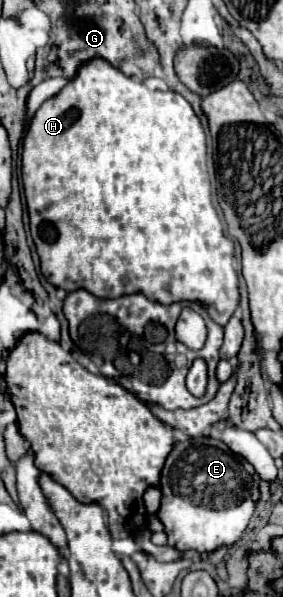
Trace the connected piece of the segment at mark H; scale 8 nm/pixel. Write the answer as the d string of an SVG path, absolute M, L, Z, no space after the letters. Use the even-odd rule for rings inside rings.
M93 59L85 63L71 79L71 83L63 87L63 91L59 91L59 95L47 99L39 107L23 139L23 187L29 207L31 235L39 253L41 273L45 275L45 279L55 287L65 289L67 293L75 289L87 289L101 299L115 299L127 293L143 293L147 299L161 305L171 305L177 301L197 301L207 307L209 317L217 325L225 327L239 305L239 279L233 269L235 243L223 235L223 223L219 221L217 211L211 203L211 185L205 161L205 129L201 125L201 119L195 115L191 103L183 95L175 91L151 91L141 81L129 79L103 59Z

